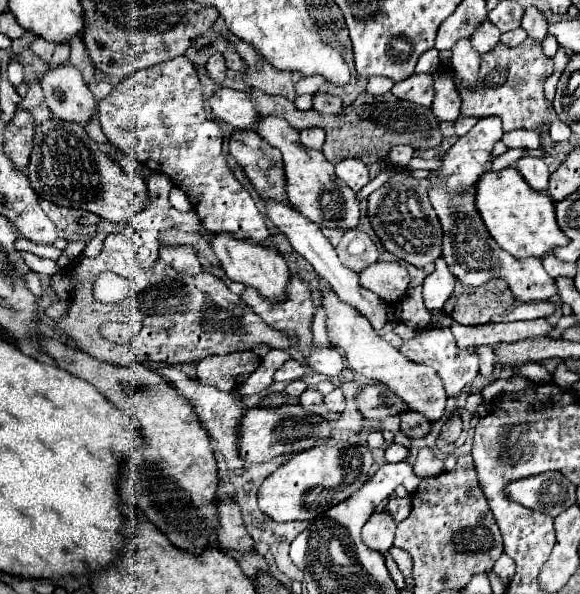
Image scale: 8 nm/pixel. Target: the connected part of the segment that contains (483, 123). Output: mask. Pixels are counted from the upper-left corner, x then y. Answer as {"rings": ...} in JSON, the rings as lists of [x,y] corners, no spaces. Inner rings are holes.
{"rings":[[[496,116],[480,118],[478,124],[456,140],[452,148],[440,158],[442,166],[438,172],[430,172],[430,204],[434,206],[438,220],[442,224],[442,258],[446,260],[450,272],[464,284],[480,286],[492,278],[504,278],[512,290],[512,294],[522,302],[548,300],[556,296],[556,280],[550,278],[538,258],[516,260],[508,252],[504,252],[494,238],[488,234],[480,214],[476,214],[476,182],[482,174],[492,168],[492,148],[502,138],[502,122]]]}

